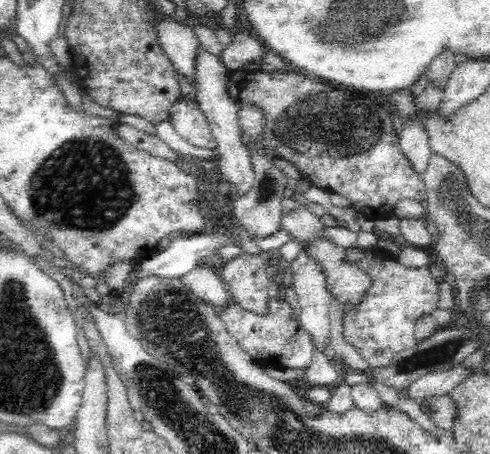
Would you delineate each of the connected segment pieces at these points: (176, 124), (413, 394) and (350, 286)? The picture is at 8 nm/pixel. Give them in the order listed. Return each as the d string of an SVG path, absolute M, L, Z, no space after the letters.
M180 96L170 106L169 121L180 137L190 146L210 148L210 150L217 148L212 131L198 101Z
M460 365L448 372L426 374L408 384L406 394L416 402L424 402L426 398L432 398L432 396L446 396L458 383L463 382L470 375L472 374Z
M326 239L314 240L312 244L307 244L307 246L308 245L313 245L313 256L315 256L315 258L321 262L323 268L325 268L329 290L333 290L343 302L348 302L348 300L349 302L354 302L354 300L358 300L360 294L362 294L362 290L366 290L366 288L371 285L370 278L360 272L360 269L354 265L354 262L349 264L343 260L345 249Z

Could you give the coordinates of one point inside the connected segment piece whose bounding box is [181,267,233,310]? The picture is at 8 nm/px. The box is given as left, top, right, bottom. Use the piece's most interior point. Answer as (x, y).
(207, 284)

